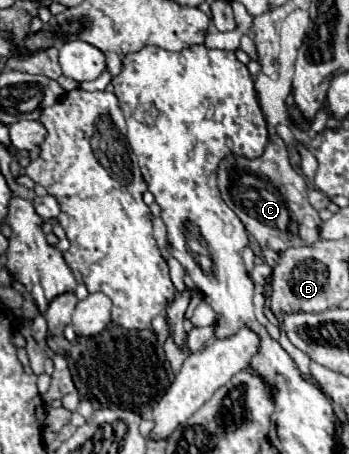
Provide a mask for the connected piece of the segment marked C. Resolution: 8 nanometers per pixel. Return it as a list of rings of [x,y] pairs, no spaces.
[[[271,136],[259,158],[245,158],[239,154],[227,154],[219,162],[217,186],[225,204],[239,216],[245,230],[257,240],[261,250],[271,248],[283,252],[287,248],[311,246],[321,240],[319,212],[307,200],[305,178],[299,176],[287,156],[281,136]]]

